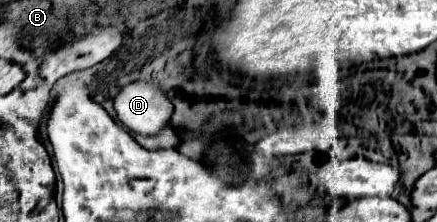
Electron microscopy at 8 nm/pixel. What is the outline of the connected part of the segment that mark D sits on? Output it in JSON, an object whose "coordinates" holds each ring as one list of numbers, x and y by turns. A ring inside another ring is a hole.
{"coordinates":[[138,80,120,90,114,98,114,108,118,112,120,122,136,134,154,136,162,128,170,124,170,116,174,112,168,96,158,90,158,86]]}

